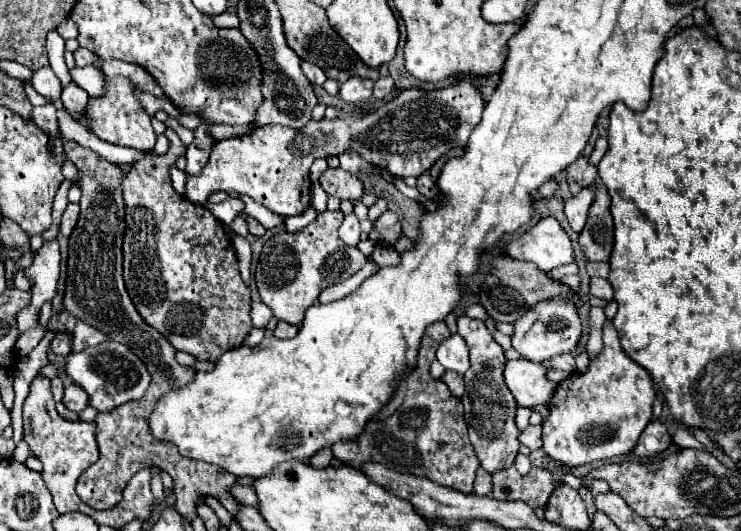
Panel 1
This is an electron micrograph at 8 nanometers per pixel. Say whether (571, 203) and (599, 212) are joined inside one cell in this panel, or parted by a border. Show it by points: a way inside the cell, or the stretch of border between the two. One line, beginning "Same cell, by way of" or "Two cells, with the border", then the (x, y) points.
Two cells, with the border (579, 233), (581, 233), (581, 230), (583, 230), (583, 228), (586, 226), (588, 211), (594, 200), (594, 192), (592, 187)

